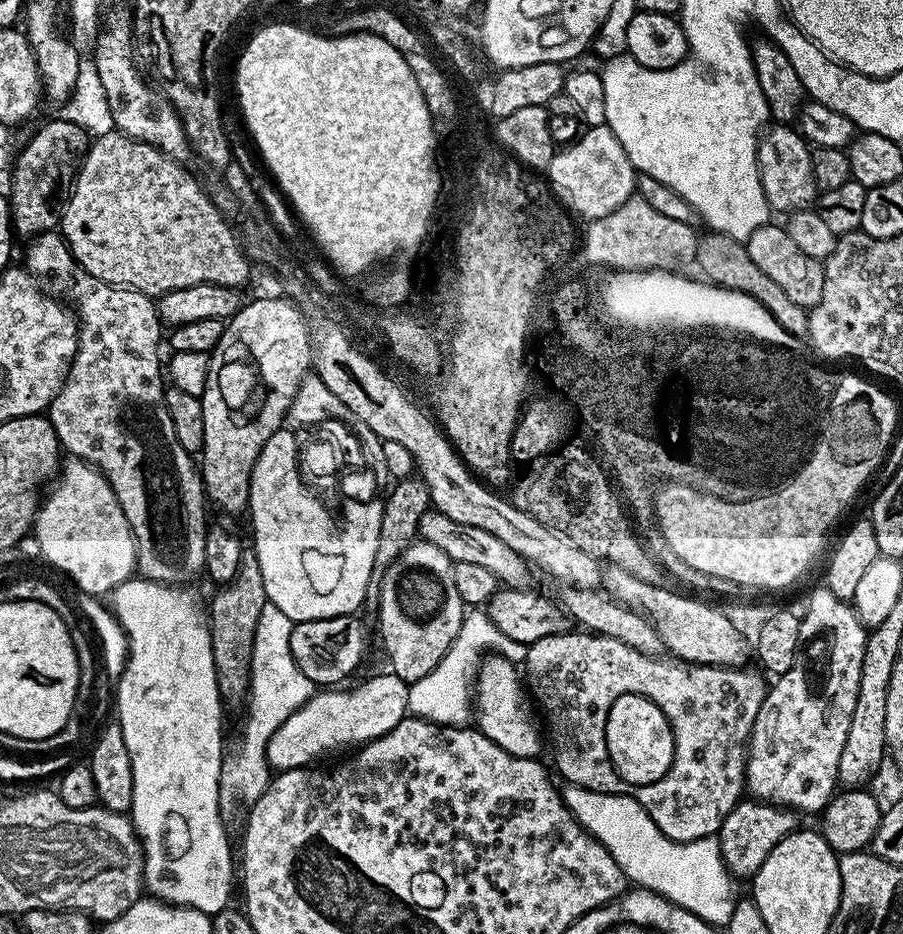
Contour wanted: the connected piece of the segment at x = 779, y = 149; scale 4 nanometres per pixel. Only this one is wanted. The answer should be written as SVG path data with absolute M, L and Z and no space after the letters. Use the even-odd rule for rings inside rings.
M773 123L759 137L756 157L762 190L766 194L768 207L773 213L791 214L797 210L811 209L817 203L818 189L814 182L812 148L795 127Z

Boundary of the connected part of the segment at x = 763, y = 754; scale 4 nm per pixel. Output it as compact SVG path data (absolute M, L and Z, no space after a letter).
M820 586L812 592L808 600L808 613L800 616L800 653L796 655L794 666L786 670L786 674L775 677L776 684L764 693L764 701L758 710L758 718L754 718L752 737L748 740L748 758L744 765L744 783L749 797L775 804L782 808L791 808L797 813L823 813L824 807L832 800L838 788L838 758L842 758L842 746L846 746L846 733L850 731L850 718L854 714L854 702L858 702L858 678L862 674L862 654L868 641L866 627L856 616L851 603L840 600L827 586Z

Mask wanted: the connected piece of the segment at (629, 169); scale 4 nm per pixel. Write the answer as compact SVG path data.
M607 124L588 128L585 133L573 148L561 147L557 151L548 164L546 176L561 193L568 195L571 211L581 212L585 221L591 222L618 210L634 196L638 173Z

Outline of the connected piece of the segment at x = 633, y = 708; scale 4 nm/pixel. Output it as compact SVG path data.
M626 694L610 706L608 723L604 726L604 741L608 747L610 768L613 768L628 786L651 784L670 770L674 758L674 734L666 714L645 696Z

